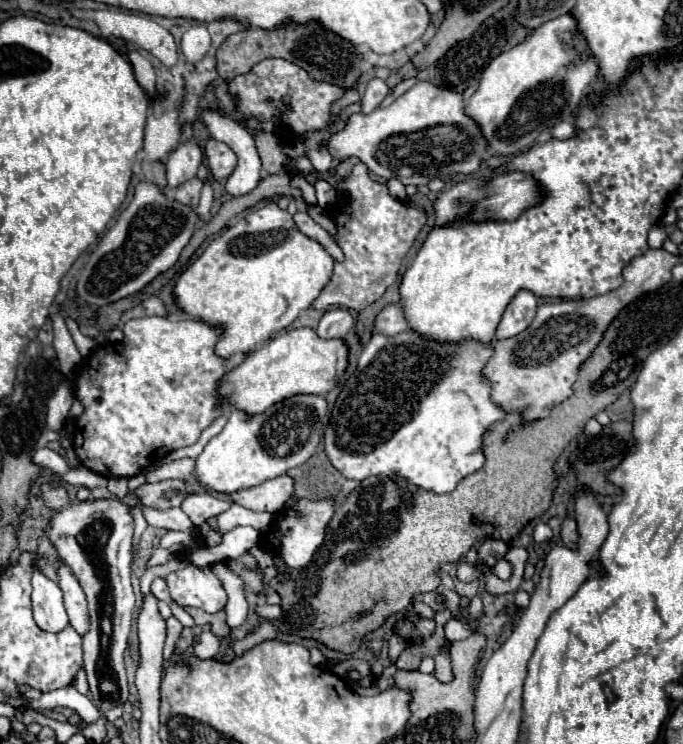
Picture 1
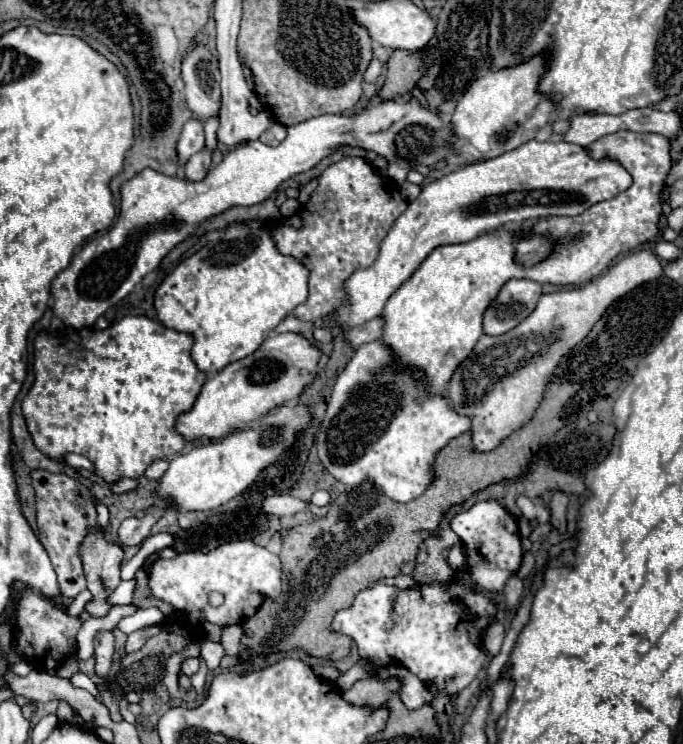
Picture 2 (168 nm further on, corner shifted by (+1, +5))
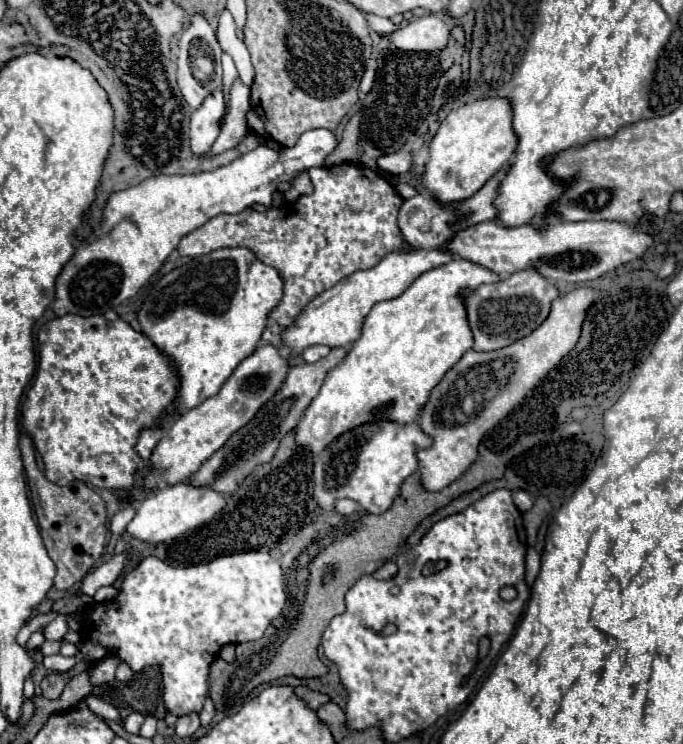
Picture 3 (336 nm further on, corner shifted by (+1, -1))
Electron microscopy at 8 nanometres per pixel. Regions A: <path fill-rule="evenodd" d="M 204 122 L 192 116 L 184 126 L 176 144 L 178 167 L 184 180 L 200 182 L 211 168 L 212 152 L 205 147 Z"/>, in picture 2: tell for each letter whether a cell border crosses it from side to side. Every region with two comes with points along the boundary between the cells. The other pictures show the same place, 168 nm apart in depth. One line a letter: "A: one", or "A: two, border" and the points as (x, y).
A: two, border (204, 147), (194, 153), (186, 161), (182, 169)

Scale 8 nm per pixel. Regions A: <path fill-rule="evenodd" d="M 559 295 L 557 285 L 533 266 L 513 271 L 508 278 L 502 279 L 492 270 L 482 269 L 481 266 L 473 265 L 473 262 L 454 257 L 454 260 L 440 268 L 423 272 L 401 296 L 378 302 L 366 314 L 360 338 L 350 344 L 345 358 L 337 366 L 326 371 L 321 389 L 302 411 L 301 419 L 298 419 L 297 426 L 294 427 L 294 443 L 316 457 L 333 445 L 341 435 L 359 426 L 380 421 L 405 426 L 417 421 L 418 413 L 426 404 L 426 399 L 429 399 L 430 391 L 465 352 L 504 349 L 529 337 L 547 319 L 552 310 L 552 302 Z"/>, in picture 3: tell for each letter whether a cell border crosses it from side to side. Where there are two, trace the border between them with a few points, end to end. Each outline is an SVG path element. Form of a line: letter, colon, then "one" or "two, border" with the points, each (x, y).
A: two, border (501, 279), (473, 288), (463, 288), (458, 293), (472, 334), (472, 349)

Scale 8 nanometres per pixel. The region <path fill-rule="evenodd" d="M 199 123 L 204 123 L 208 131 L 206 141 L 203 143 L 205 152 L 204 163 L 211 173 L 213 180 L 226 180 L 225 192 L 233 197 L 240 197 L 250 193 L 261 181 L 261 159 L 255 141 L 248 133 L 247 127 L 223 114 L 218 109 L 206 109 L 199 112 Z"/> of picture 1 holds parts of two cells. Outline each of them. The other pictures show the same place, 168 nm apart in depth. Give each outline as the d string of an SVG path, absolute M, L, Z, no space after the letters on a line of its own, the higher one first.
M206 109L199 112L199 114L199 123L204 123L206 131L210 133L207 134L207 137L215 141L221 141L221 143L226 143L236 155L237 164L232 174L226 179L225 192L229 193L232 198L250 193L261 181L262 164L255 141L252 135L248 133L247 127L232 119L231 116L223 114L218 109Z
M208 138L206 141L208 143L203 143L204 163L207 164L211 178L213 180L226 180L237 164L234 151L221 141L215 141L212 138Z

